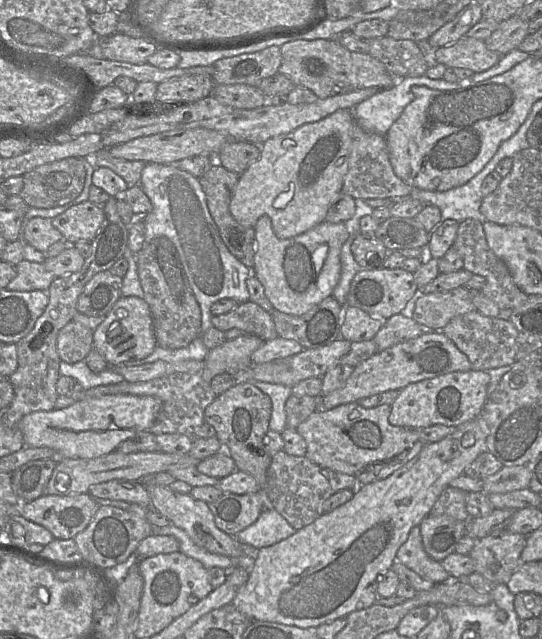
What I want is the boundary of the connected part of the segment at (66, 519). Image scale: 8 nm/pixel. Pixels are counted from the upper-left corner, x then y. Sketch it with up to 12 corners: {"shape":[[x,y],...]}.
{"shape":[[89,493],[43,494],[17,509],[56,539],[82,532],[99,509]]}

